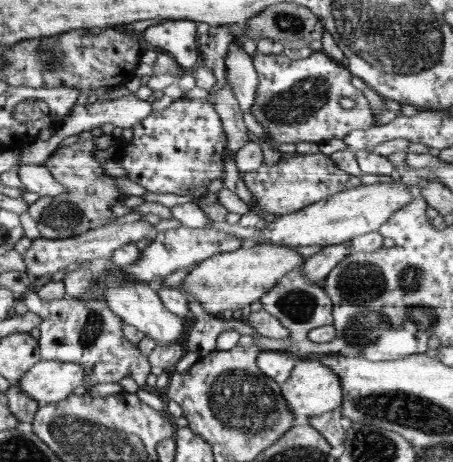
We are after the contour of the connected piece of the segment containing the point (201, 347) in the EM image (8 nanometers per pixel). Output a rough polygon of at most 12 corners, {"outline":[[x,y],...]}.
{"outline":[[185,293],[187,314],[195,317],[187,350],[200,357],[217,350],[216,340],[228,321],[205,312],[193,294]]}

